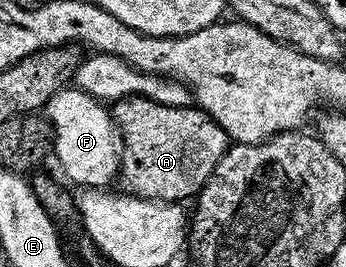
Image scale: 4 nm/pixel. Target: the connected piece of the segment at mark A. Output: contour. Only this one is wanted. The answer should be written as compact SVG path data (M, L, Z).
M124 97L122 101L114 102L113 120L121 138L118 180L123 181L128 194L147 197L151 201L183 203L186 197L194 198L229 148L229 138L223 128L203 109L190 104L162 105L160 101L151 101L148 97Z

